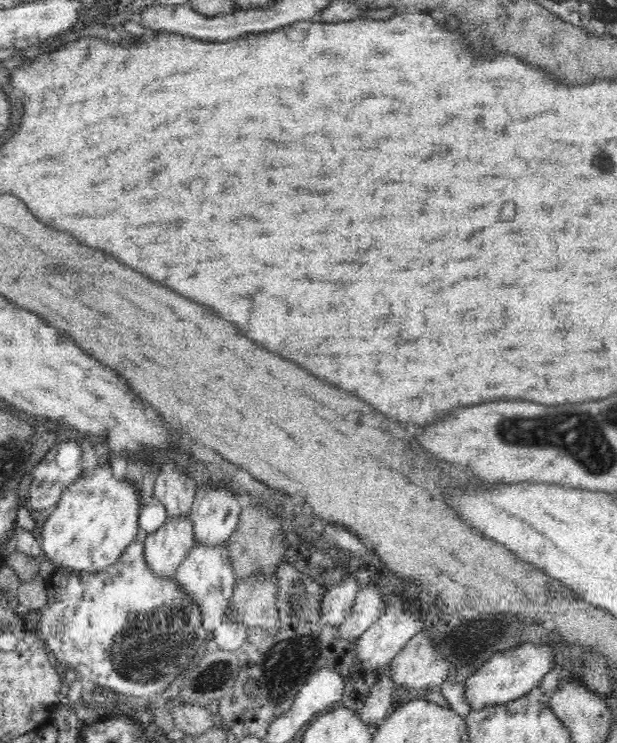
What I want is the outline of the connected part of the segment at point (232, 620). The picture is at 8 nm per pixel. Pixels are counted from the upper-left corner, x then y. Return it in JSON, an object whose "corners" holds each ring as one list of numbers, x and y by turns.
{"corners":[[229,605,222,612,222,622,212,633,220,650,236,651,248,639,248,630,248,625,239,620,239,609]]}

